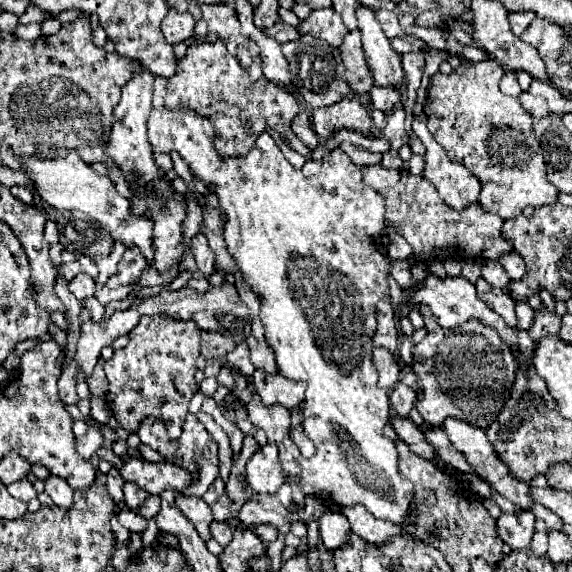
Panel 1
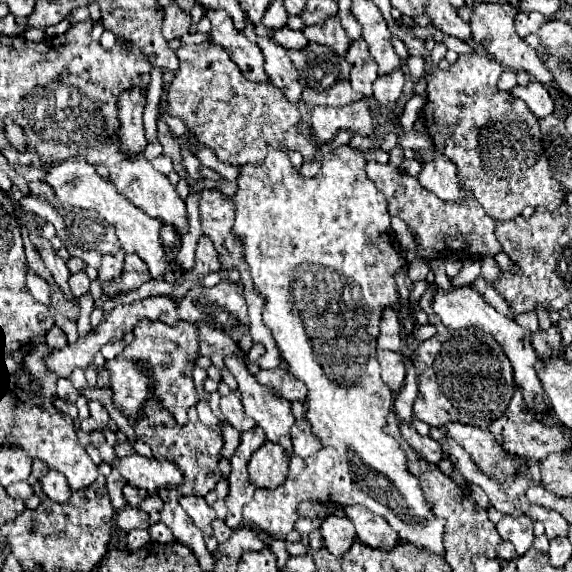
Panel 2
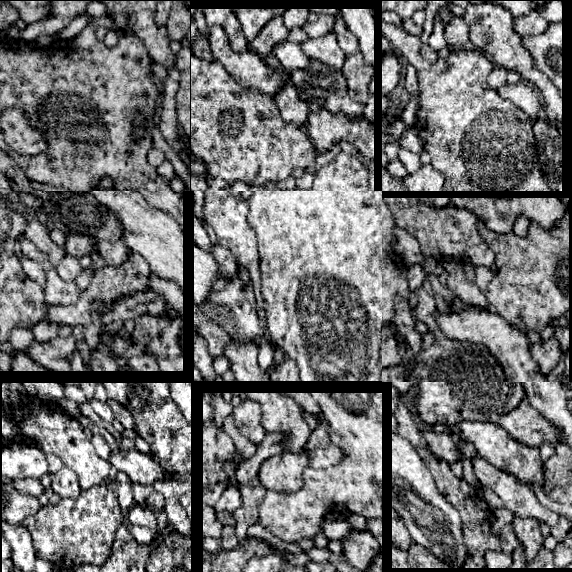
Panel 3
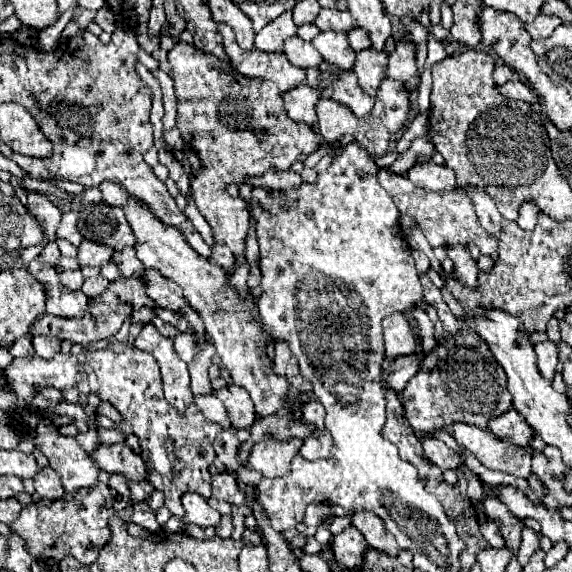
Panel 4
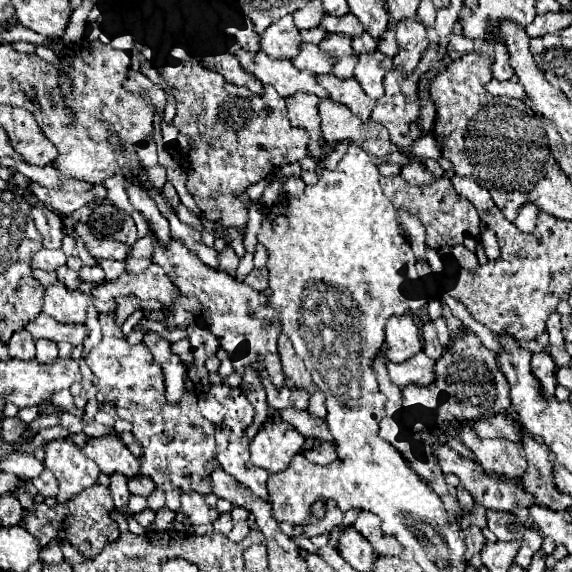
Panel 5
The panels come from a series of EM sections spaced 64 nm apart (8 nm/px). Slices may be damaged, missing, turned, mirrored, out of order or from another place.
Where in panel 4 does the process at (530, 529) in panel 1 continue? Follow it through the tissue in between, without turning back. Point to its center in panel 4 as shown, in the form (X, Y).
(531, 541)

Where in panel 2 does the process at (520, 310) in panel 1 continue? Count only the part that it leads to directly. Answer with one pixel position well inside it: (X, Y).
(529, 321)

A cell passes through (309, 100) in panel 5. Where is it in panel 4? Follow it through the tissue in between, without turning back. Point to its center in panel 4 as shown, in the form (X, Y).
(301, 103)

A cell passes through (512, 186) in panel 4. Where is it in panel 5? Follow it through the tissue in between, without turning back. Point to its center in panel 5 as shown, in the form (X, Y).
(499, 141)

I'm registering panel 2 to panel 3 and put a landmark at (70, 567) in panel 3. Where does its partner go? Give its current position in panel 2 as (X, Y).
(54, 569)

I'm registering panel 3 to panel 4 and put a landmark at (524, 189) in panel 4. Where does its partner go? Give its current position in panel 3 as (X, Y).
(518, 202)

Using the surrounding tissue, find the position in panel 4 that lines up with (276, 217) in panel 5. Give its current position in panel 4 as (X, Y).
(276, 217)

